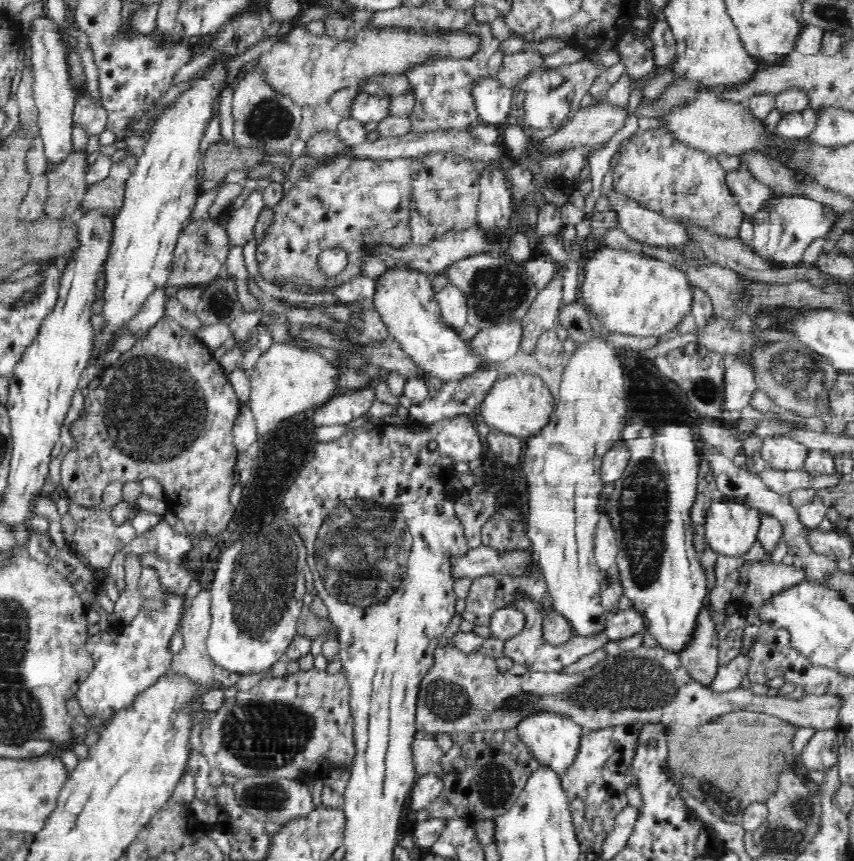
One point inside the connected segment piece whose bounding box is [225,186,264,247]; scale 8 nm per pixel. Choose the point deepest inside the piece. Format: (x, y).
(240, 228)

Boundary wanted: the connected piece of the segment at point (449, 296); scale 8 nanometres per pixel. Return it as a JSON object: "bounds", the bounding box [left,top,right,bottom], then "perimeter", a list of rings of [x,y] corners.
{"bounds":[435,283,468,330],"perimeter":[[[449,283],[435,294],[443,321],[454,330],[464,328],[468,320],[468,297],[459,285]]]}

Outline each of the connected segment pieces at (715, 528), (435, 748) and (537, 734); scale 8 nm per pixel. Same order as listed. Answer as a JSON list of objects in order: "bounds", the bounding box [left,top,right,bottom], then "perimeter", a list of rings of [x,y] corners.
[{"bounds":[706,499,761,557],"perimeter":[[[724,499],[708,508],[706,538],[716,554],[743,557],[758,541],[761,511]]]},{"bounds":[413,734,444,777],"perimeter":[[[432,734],[416,735],[416,739],[413,741],[413,748],[413,761],[417,776],[426,773],[438,773],[440,777],[443,775],[441,761],[444,752],[442,752]]]},{"bounds":[516,712,586,776],"perimeter":[[[544,712],[525,719],[516,730],[536,761],[556,771],[559,776],[564,776],[576,761],[582,738],[586,734],[586,729],[572,722],[570,718]]]}]

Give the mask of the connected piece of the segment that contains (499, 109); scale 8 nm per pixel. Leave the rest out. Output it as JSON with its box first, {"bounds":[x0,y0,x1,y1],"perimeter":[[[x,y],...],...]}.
{"bounds":[474,77,512,126],"perimeter":[[[497,77],[482,80],[474,88],[474,103],[479,118],[488,124],[502,126],[512,118],[512,88],[504,86]]]}

